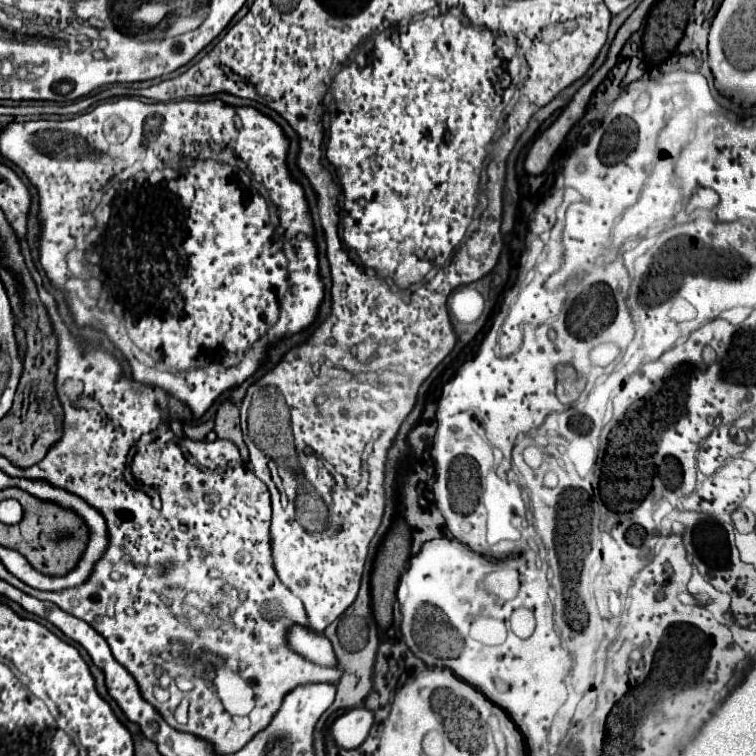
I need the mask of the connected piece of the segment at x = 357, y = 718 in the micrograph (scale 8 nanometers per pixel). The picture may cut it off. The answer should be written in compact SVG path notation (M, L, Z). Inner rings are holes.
M359 706L359 708L347 710L333 722L331 736L335 744L341 748L347 748L347 750L359 748L365 742L371 726L373 726L373 712Z

